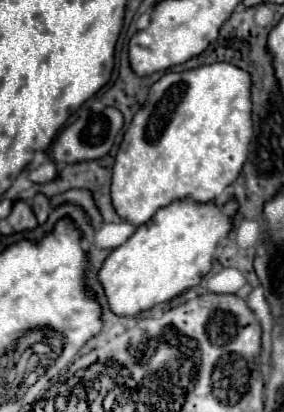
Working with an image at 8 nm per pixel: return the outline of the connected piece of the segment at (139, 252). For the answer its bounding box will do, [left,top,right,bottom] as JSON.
[99,199,237,317]

